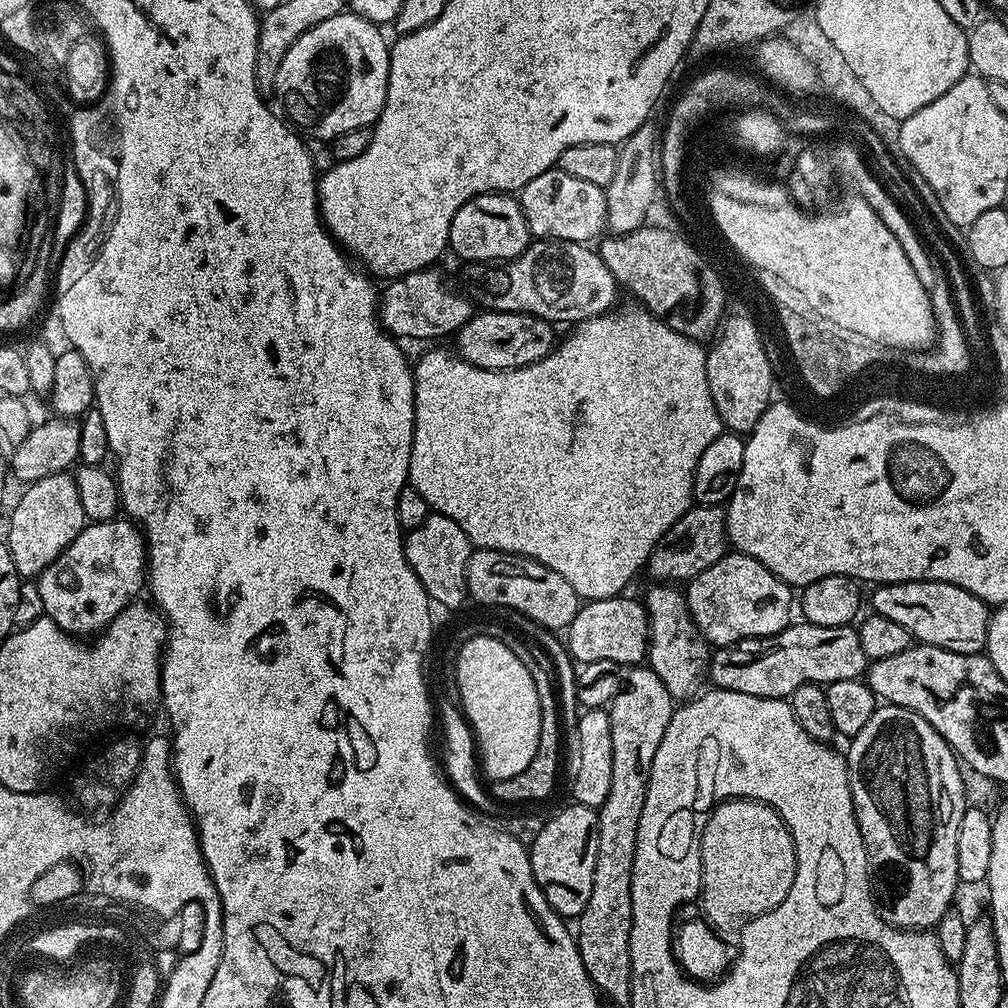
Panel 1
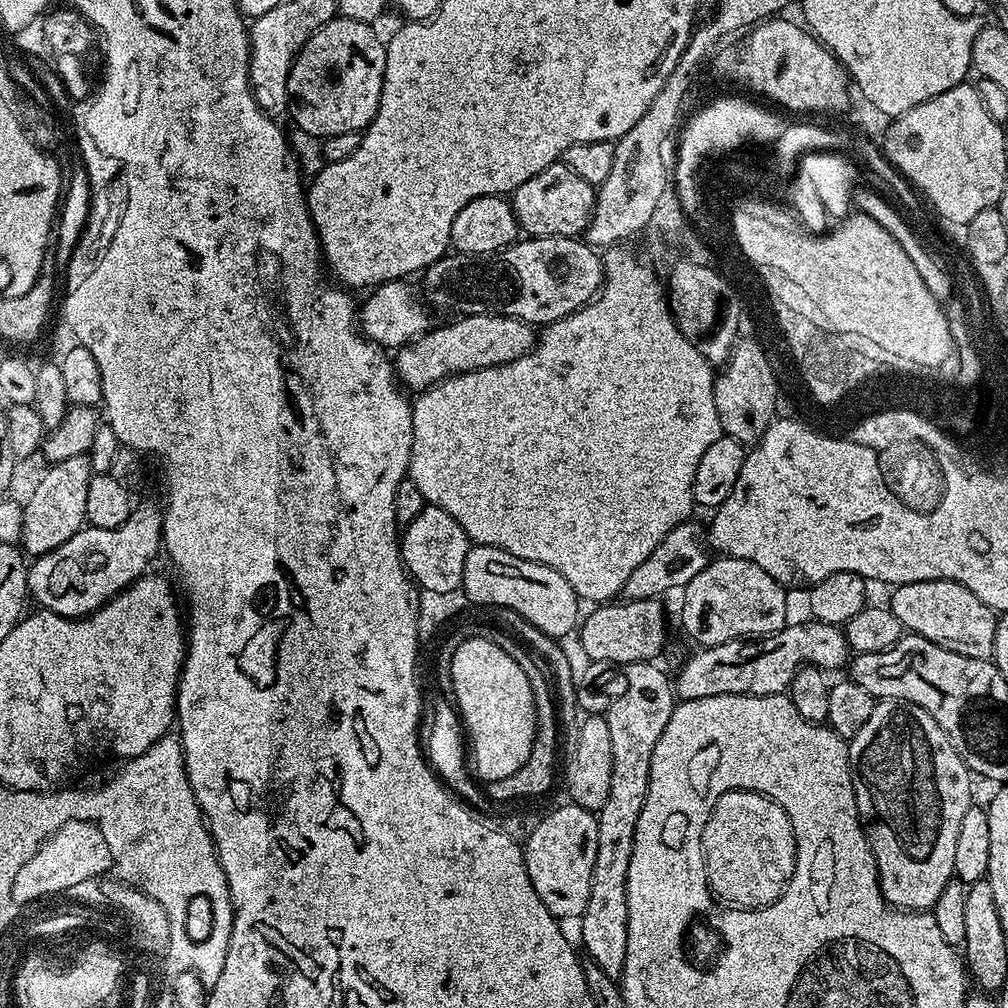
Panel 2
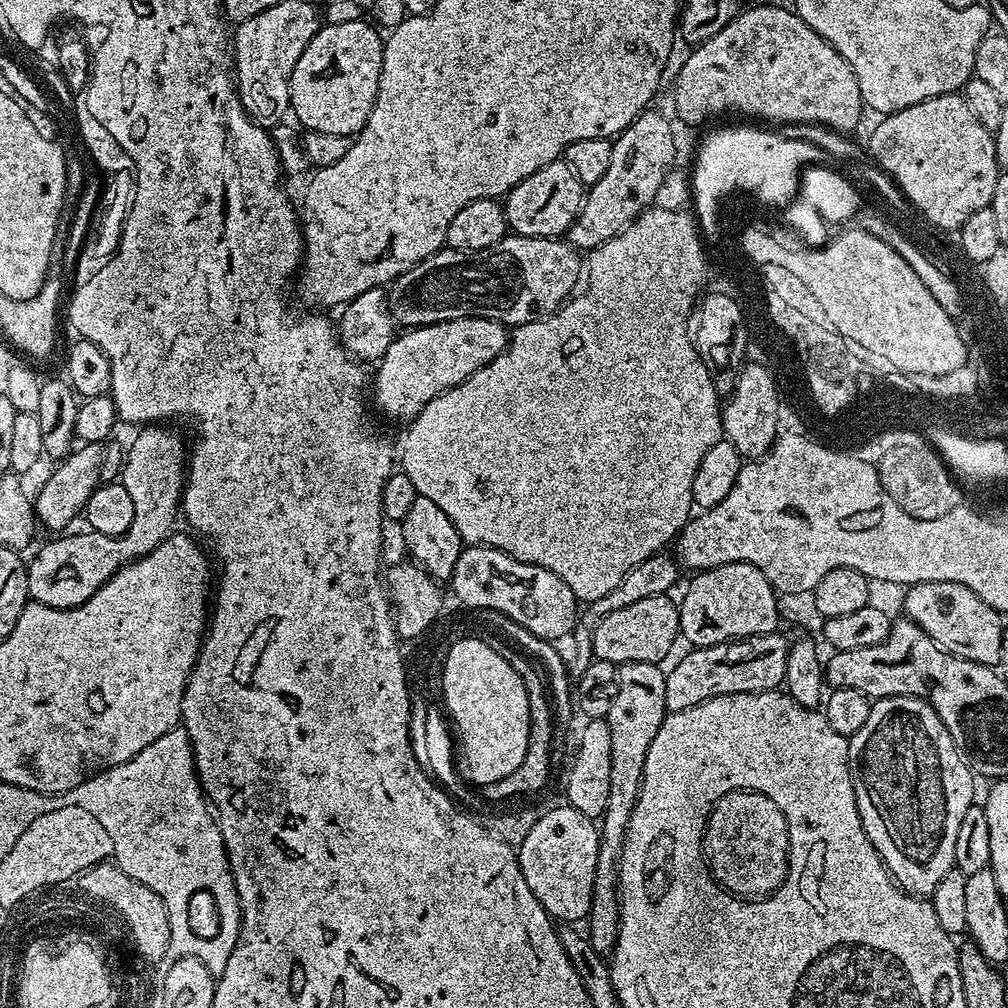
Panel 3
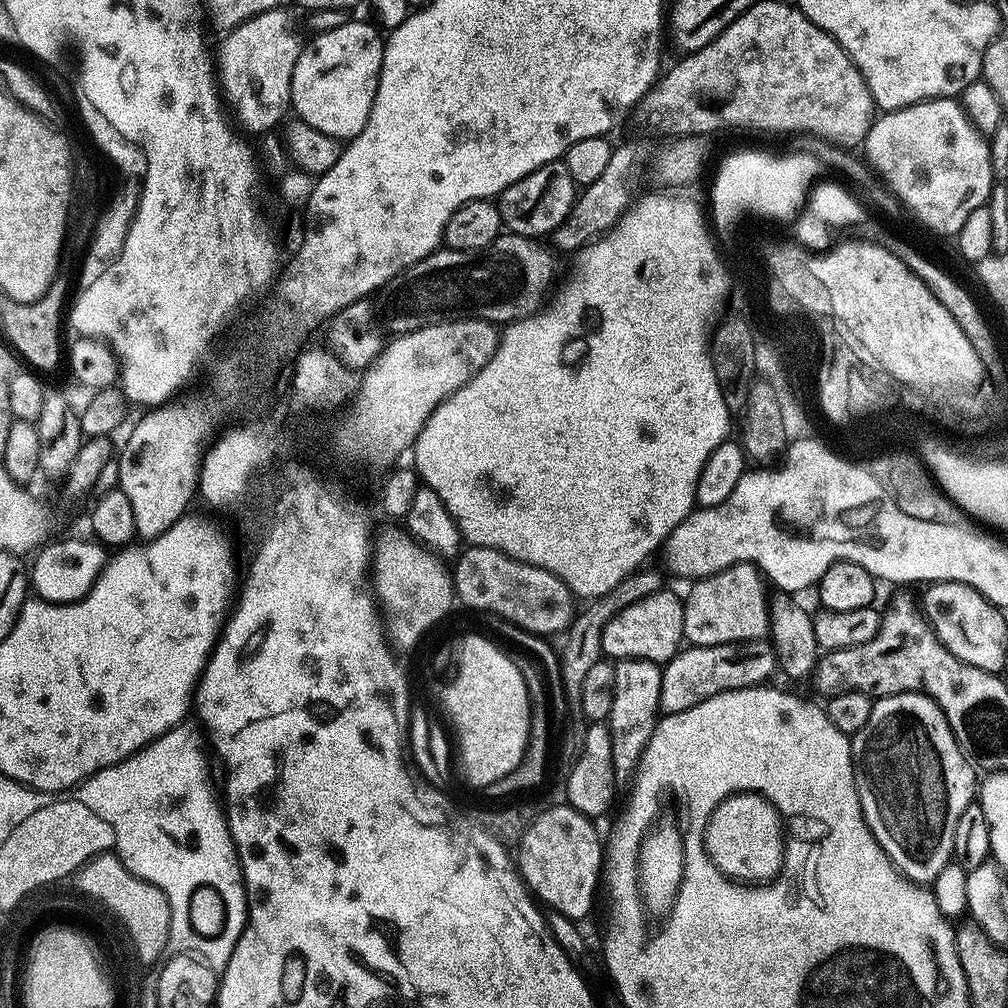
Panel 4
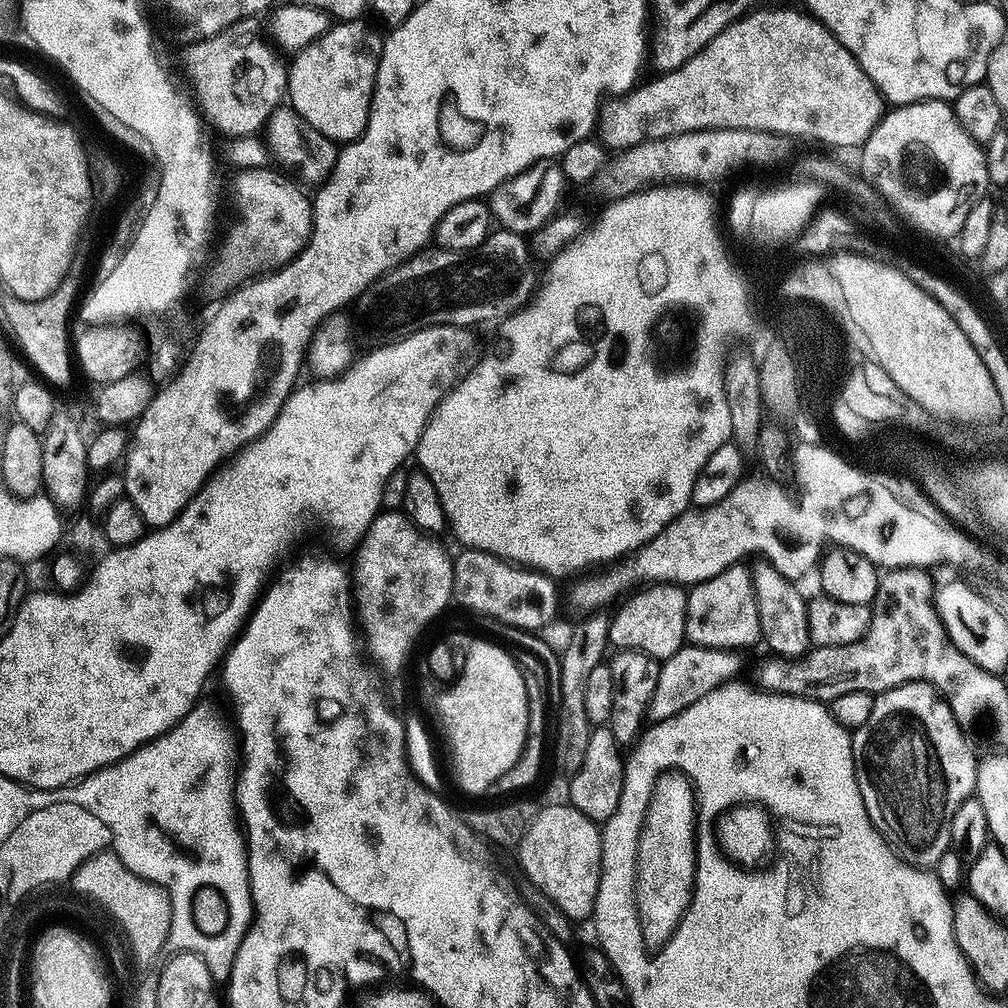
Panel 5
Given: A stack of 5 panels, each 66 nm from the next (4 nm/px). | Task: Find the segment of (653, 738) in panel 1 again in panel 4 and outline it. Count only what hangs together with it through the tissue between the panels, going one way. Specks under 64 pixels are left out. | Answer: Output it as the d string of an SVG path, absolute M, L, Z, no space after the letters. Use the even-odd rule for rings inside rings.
M622 660L614 670L614 706L606 721L612 734L612 757L617 781L624 782L640 764L640 755L656 728L662 692L662 668L653 660Z

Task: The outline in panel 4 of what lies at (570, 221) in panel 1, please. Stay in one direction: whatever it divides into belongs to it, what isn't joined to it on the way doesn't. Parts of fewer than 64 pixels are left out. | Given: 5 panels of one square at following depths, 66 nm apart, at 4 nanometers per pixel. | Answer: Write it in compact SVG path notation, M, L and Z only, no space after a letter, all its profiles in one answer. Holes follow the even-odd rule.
M563 159L552 160L549 164L543 164L530 174L523 176L518 182L506 186L498 197L498 207L503 227L509 233L529 238L544 238L540 236L552 234L570 216L578 197L578 186L574 178L570 178L570 170L566 170Z

